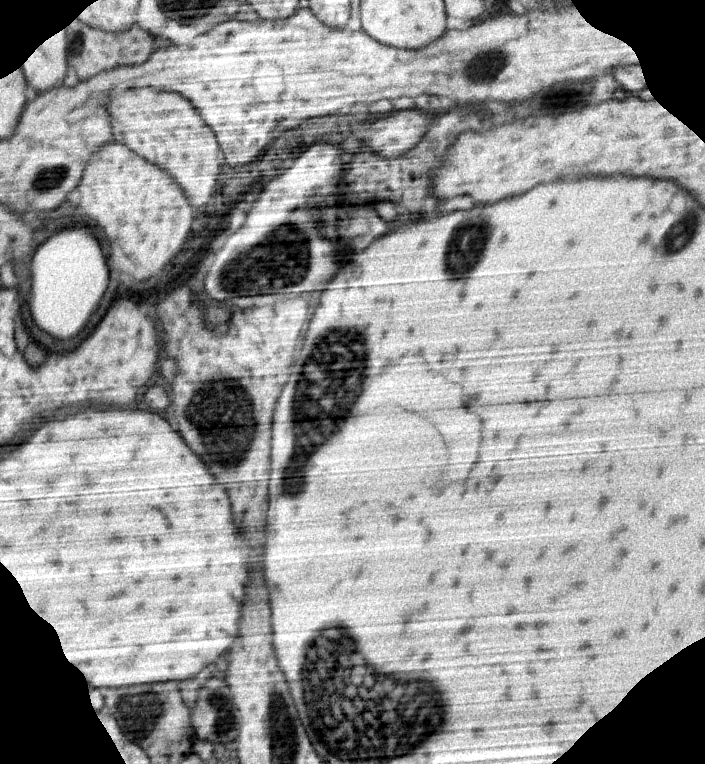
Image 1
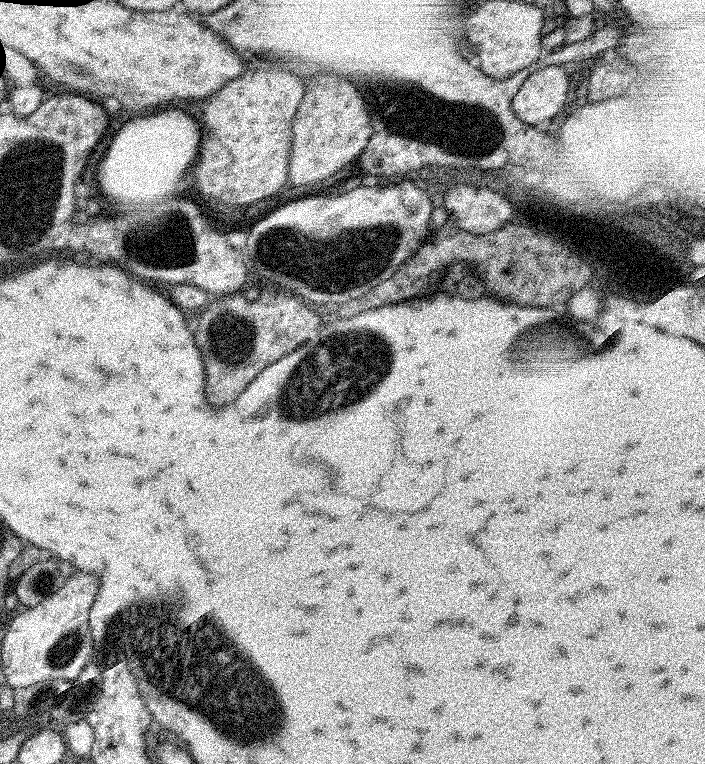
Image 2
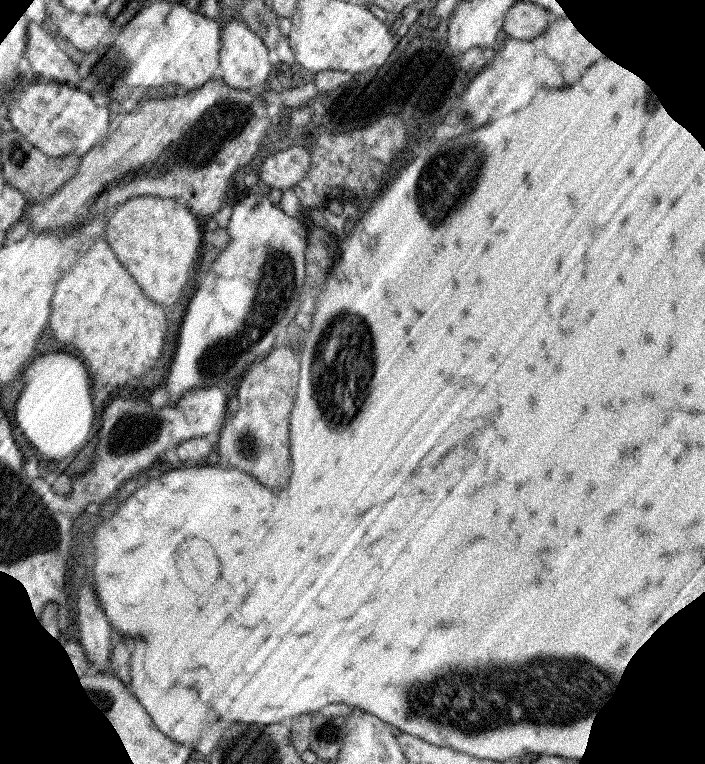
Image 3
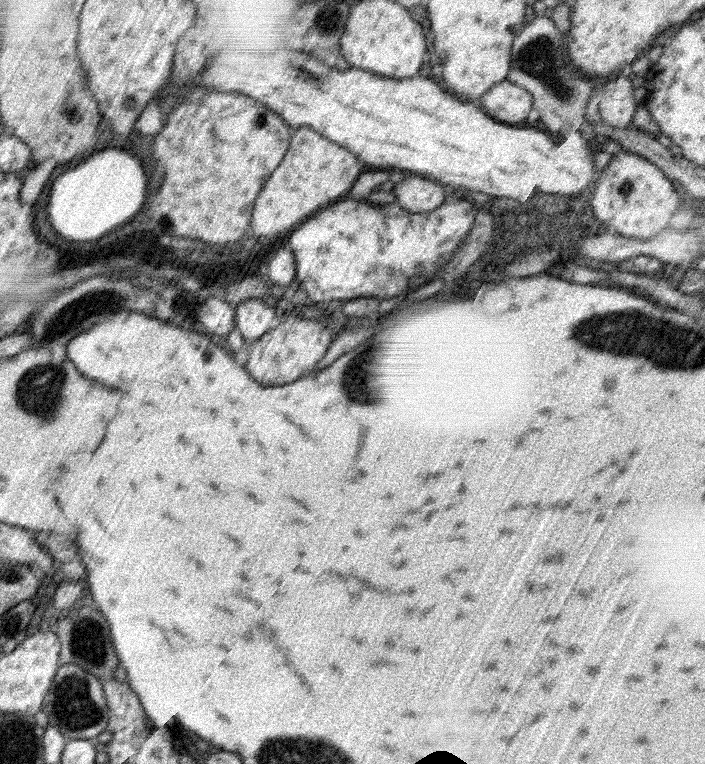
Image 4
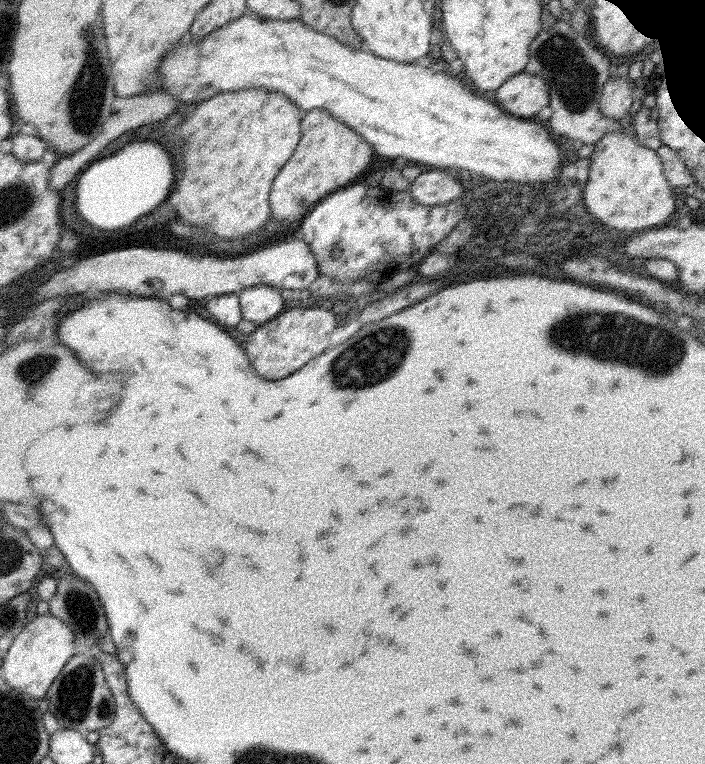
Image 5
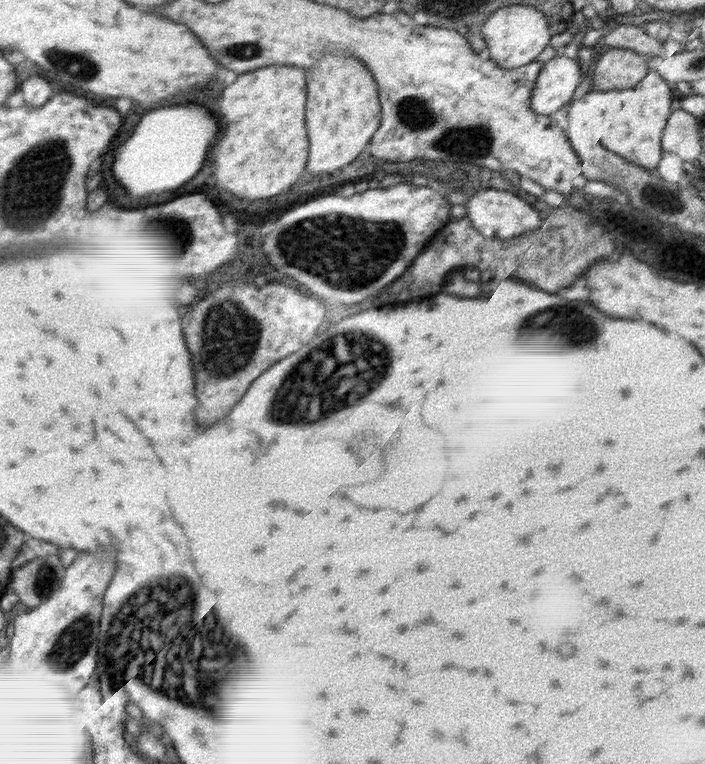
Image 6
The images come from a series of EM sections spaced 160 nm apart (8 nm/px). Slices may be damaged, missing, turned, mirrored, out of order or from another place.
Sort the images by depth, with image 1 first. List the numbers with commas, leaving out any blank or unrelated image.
1, 6, 2, 3, 5, 4

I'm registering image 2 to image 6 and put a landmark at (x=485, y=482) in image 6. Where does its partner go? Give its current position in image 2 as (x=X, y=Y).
(x=489, y=484)

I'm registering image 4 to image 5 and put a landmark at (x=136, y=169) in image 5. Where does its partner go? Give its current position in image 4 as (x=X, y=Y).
(x=125, y=169)

